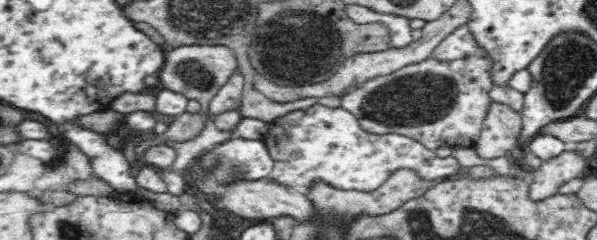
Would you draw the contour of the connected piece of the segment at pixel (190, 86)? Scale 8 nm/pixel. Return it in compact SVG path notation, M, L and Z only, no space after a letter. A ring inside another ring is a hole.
M179 46L165 50L166 58L158 74L159 84L164 89L196 100L202 106L209 106L217 92L228 82L228 79L238 73L238 61L231 48L227 46Z

